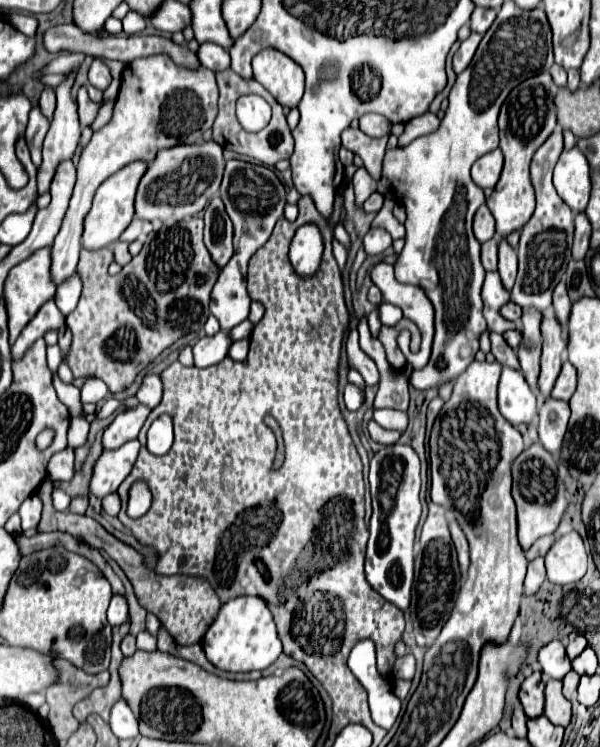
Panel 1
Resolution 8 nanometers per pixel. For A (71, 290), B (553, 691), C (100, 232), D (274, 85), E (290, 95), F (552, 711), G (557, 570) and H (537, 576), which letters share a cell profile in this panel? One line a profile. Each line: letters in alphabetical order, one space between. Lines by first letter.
A
B F
C
D E
G
H

